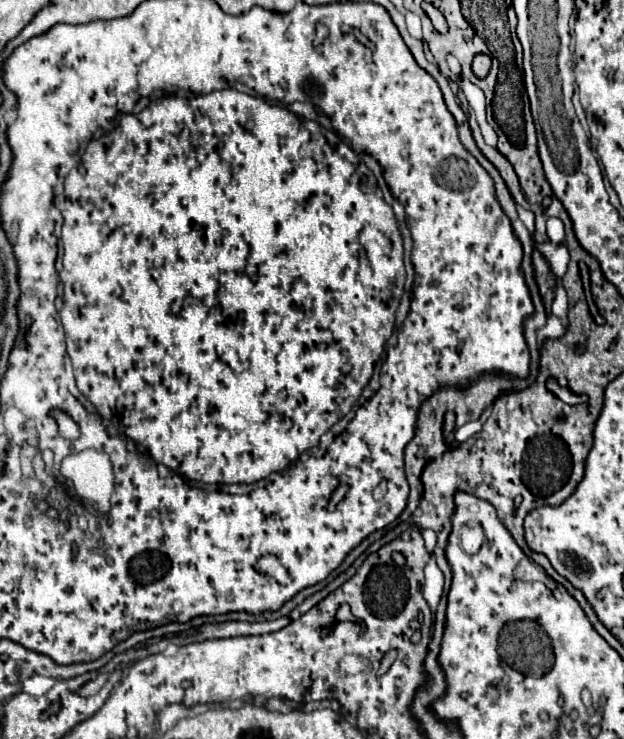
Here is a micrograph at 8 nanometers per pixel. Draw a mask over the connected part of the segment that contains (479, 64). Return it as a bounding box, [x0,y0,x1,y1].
[472,54,492,78]

